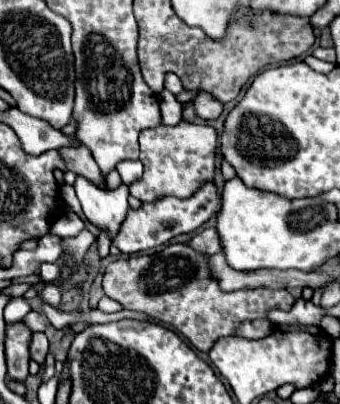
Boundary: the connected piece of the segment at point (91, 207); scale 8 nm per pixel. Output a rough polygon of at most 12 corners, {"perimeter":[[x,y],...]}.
{"perimeter":[[77,176],[87,220],[113,238],[129,210],[127,186],[103,190]]}

